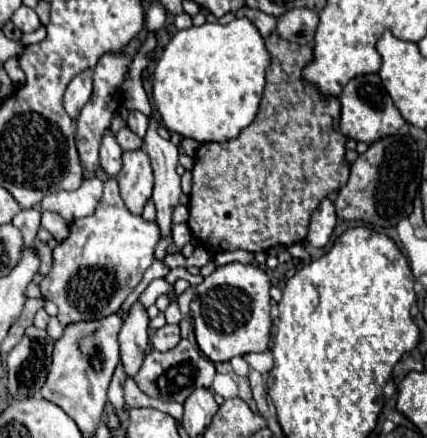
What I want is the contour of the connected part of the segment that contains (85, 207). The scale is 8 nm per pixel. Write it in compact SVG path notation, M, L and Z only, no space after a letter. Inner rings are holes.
M93 176L83 180L83 184L73 192L55 192L45 196L39 206L41 210L53 210L59 212L67 222L73 222L77 218L85 218L95 212L99 200L103 194L103 182Z

